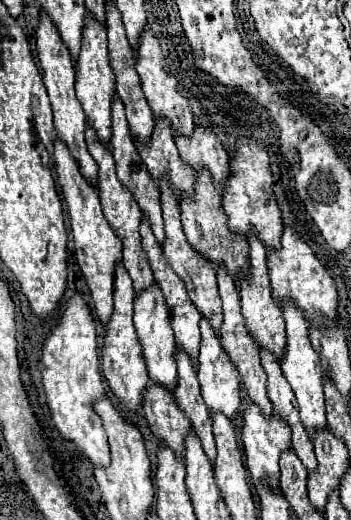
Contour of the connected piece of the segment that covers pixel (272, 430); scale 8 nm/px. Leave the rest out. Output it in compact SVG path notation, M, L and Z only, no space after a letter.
M247 404L243 410L241 440L243 440L245 462L247 462L247 468L251 472L251 480L255 480L255 482L265 480L271 488L279 488L279 458L285 450L291 448L289 426L285 426L285 422L281 422L275 416L271 416L269 420L261 418L261 412L257 410L257 406Z

